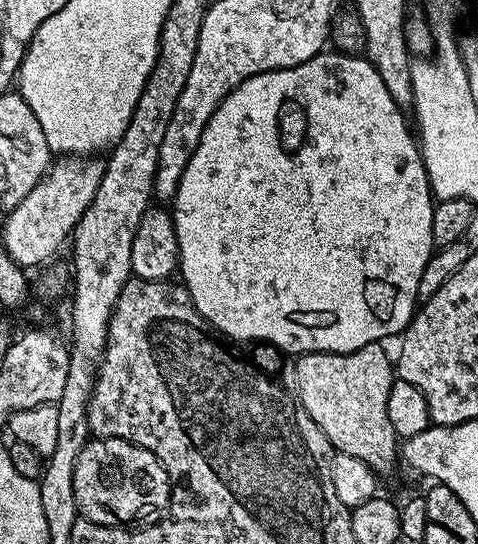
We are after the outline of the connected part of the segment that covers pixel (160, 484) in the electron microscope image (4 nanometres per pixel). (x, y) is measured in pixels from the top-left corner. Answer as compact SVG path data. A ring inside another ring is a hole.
M93 438L89 443L83 446L83 450L79 450L79 458L75 462L75 502L77 503L77 511L84 519L90 520L92 524L105 524L109 528L118 526L133 526L136 525L136 520L145 520L141 522L153 522L162 514L169 511L169 475L167 470L159 462L159 458L155 458L155 454L151 454L151 450L147 450L138 444L132 444L126 440L119 438Z

